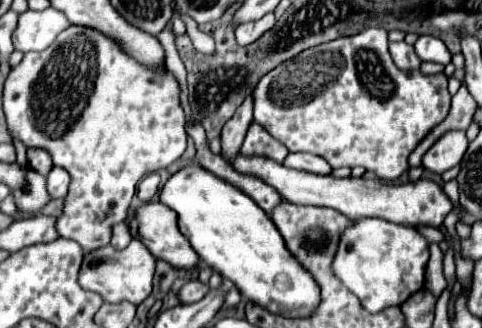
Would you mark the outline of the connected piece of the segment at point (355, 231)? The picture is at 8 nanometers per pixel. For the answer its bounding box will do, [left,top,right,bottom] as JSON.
[334,218,428,312]

